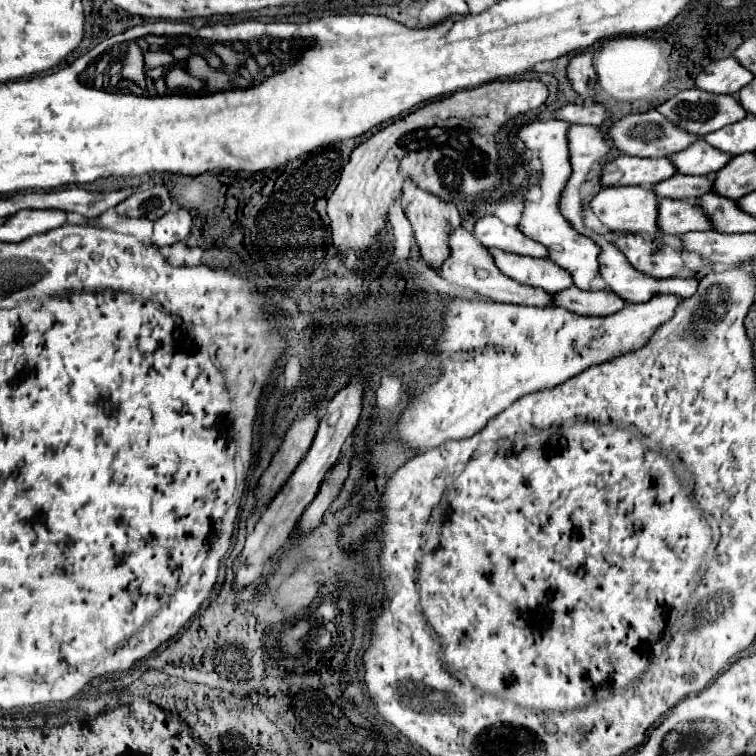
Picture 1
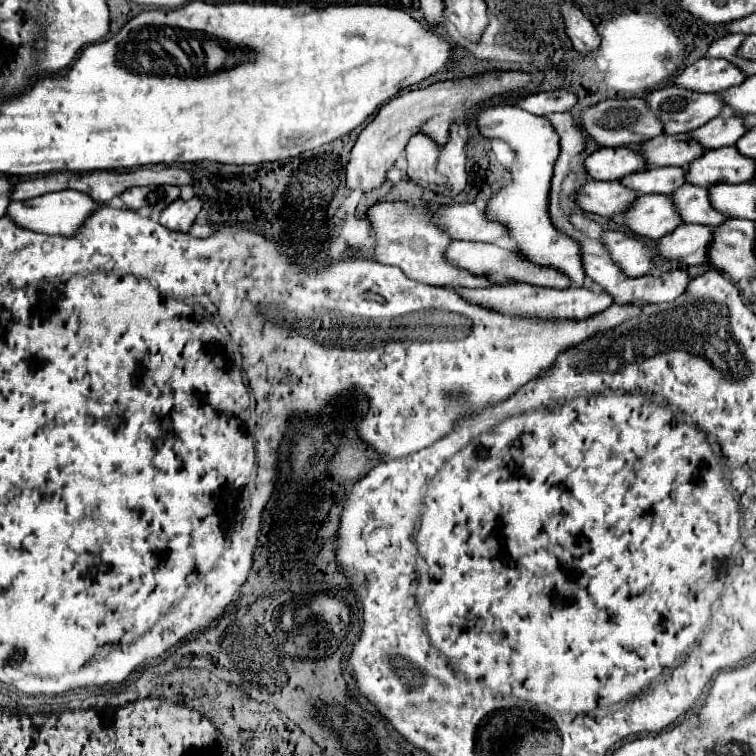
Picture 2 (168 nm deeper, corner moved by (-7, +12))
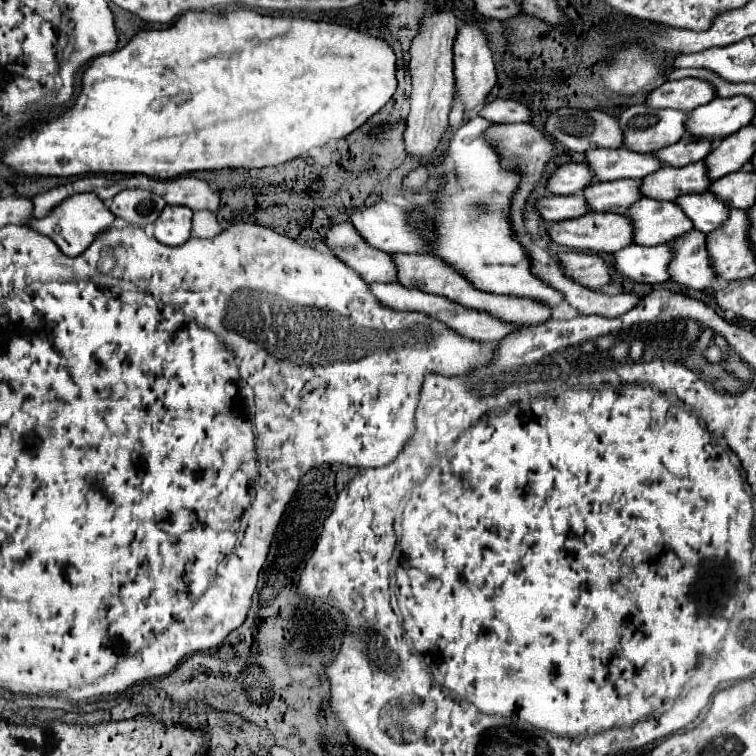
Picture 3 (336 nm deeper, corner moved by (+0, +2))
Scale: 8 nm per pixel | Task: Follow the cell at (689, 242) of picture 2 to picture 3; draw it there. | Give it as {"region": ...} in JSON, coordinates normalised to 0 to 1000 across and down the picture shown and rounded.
{"region":[[[836,323],[825,331],[817,331],[812,339],[812,352],[817,360],[825,365],[841,370],[841,373],[854,373],[854,376],[868,376],[868,373],[881,373],[886,370],[886,347],[892,341],[892,323],[873,323],[873,325],[847,325]]]}

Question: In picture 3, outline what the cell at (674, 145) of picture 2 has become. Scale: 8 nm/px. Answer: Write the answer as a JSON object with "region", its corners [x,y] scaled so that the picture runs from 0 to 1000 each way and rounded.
{"region":[[[828,196],[780,198],[775,201],[775,214],[783,220],[783,225],[788,225],[788,235],[794,241],[820,235],[849,238],[876,222],[876,214],[868,209],[868,204],[847,204]]]}

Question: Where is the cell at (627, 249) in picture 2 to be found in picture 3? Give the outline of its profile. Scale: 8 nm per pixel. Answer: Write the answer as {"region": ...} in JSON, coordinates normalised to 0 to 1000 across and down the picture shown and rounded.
{"region":[[[746,333],[738,336],[741,347],[746,347],[746,357],[762,368],[762,373],[772,373],[772,378],[799,381],[807,373],[807,354],[802,344],[783,333]]]}

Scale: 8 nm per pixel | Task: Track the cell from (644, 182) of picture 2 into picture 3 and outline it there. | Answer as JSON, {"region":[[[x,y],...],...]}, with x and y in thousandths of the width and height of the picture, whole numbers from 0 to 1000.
{"region":[[[812,238],[786,241],[770,254],[786,280],[815,280],[828,283],[831,275],[852,262],[847,238]]]}

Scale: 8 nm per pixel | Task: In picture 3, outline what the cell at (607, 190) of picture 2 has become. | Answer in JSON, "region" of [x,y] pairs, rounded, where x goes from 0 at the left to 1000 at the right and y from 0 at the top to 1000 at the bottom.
{"region":[[[770,257],[717,262],[717,265],[712,265],[712,278],[714,278],[717,288],[725,294],[743,294],[743,291],[754,291],[754,288],[767,288],[767,286],[783,280]]]}

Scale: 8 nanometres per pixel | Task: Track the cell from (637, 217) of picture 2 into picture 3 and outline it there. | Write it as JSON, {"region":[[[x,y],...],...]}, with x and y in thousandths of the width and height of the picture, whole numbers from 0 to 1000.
{"region":[[[778,280],[767,288],[759,291],[746,291],[746,294],[728,294],[725,296],[725,310],[735,323],[743,325],[754,325],[759,331],[770,331],[770,333],[817,333],[828,325],[839,323],[839,299],[833,294],[831,286],[825,283],[810,283],[810,280]]]}

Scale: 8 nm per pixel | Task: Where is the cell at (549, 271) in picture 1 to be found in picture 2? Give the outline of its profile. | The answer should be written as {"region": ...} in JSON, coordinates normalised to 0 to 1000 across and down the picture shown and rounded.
{"region":[[[612,317],[597,320],[589,331],[589,344],[610,357],[623,360],[626,365],[639,365],[639,368],[647,368],[649,373],[657,373],[657,376],[694,373],[694,376],[705,376],[705,378],[716,378],[716,381],[737,381],[737,384],[755,378],[755,370],[750,365],[745,365],[742,360],[737,360],[731,354],[718,354],[718,352],[702,349],[702,347],[687,341],[684,333],[660,328],[660,325],[644,323],[644,320],[612,320]]]}

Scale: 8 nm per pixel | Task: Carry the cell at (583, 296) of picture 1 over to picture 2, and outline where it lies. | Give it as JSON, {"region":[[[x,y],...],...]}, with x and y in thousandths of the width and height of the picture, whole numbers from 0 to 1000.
{"region":[[[668,376],[668,378],[649,378],[649,381],[607,381],[597,378],[599,386],[607,386],[607,392],[623,397],[623,402],[639,402],[655,413],[663,413],[668,418],[700,418],[713,423],[745,423],[745,421],[779,421],[782,415],[792,415],[803,410],[811,402],[811,394],[803,386],[784,386],[776,381],[747,381],[747,384],[731,384],[731,381],[710,381],[702,376]]]}

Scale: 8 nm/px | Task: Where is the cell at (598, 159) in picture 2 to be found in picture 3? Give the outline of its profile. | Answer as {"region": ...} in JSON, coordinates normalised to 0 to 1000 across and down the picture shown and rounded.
{"region":[[[775,214],[746,217],[725,238],[725,251],[730,257],[765,257],[788,241],[786,228]]]}

